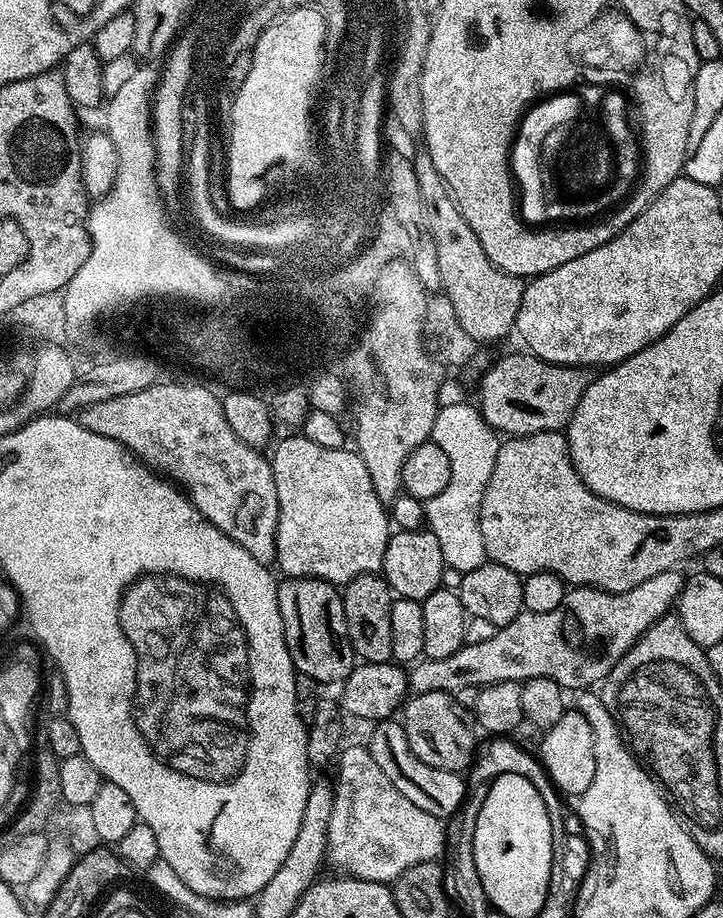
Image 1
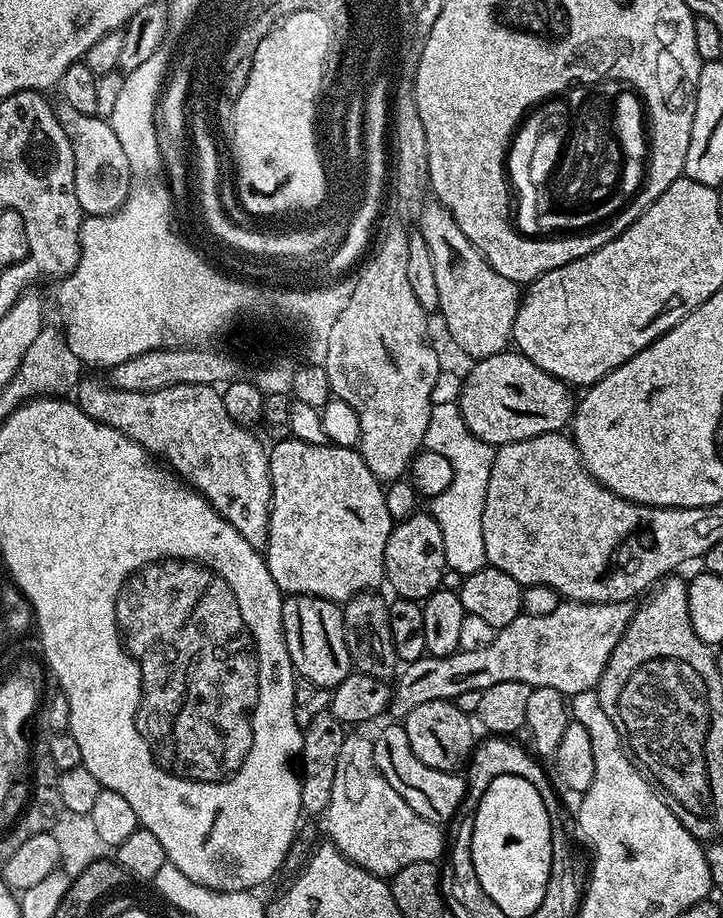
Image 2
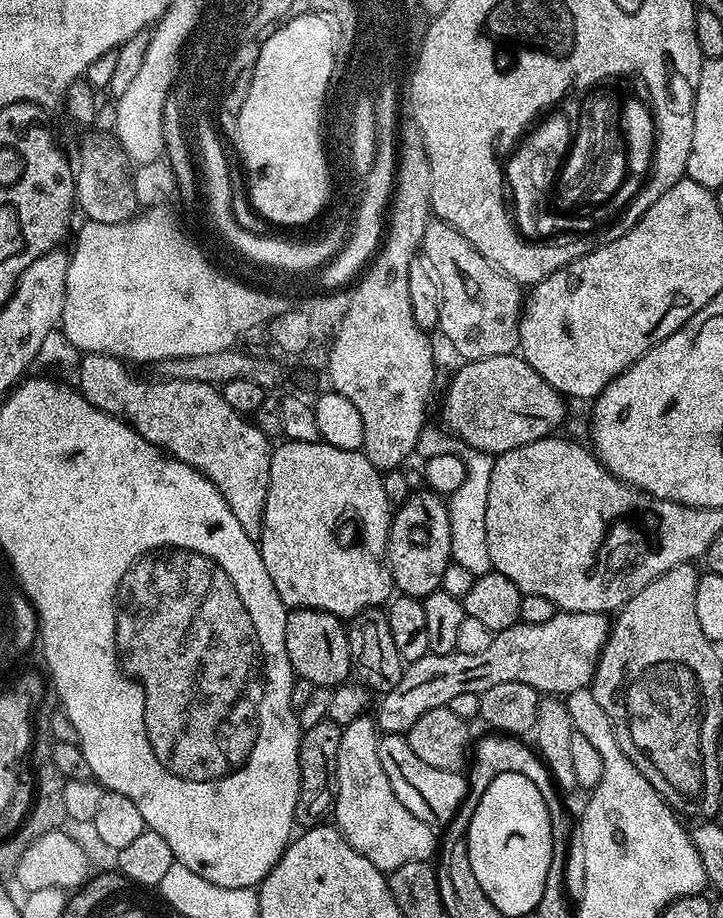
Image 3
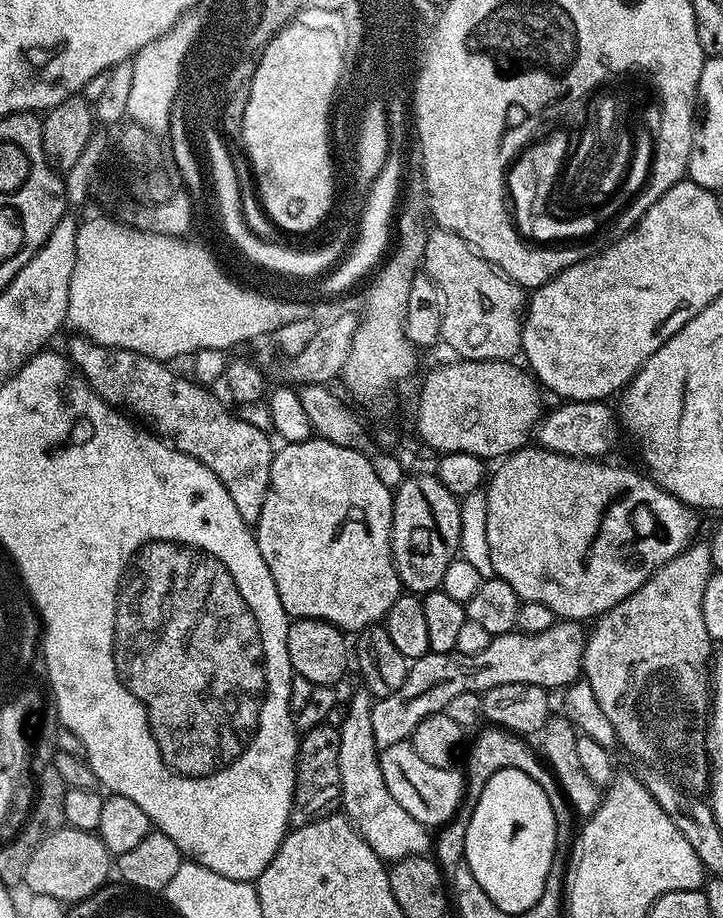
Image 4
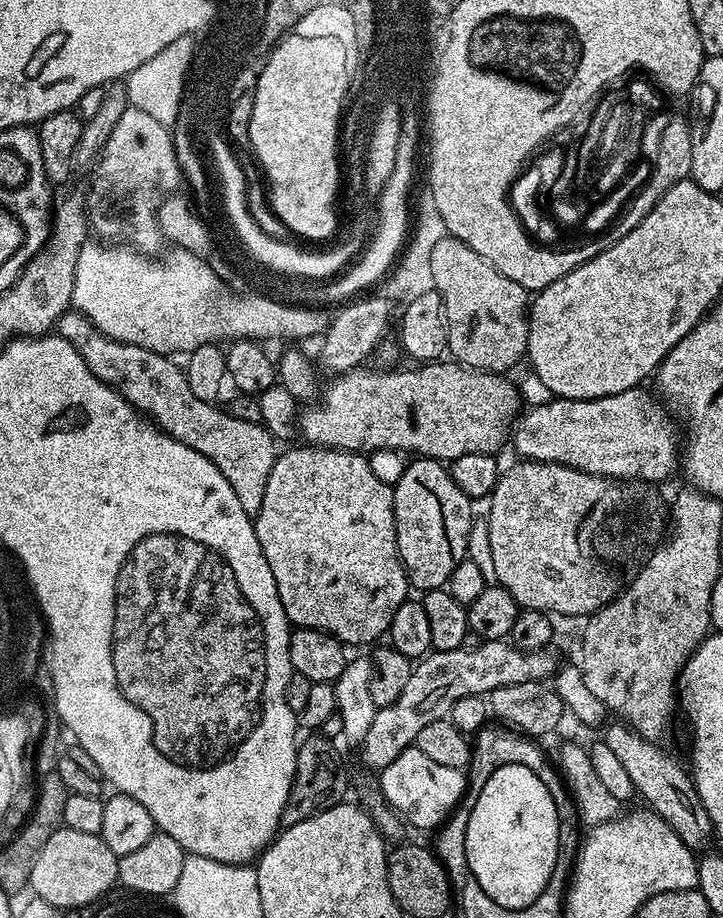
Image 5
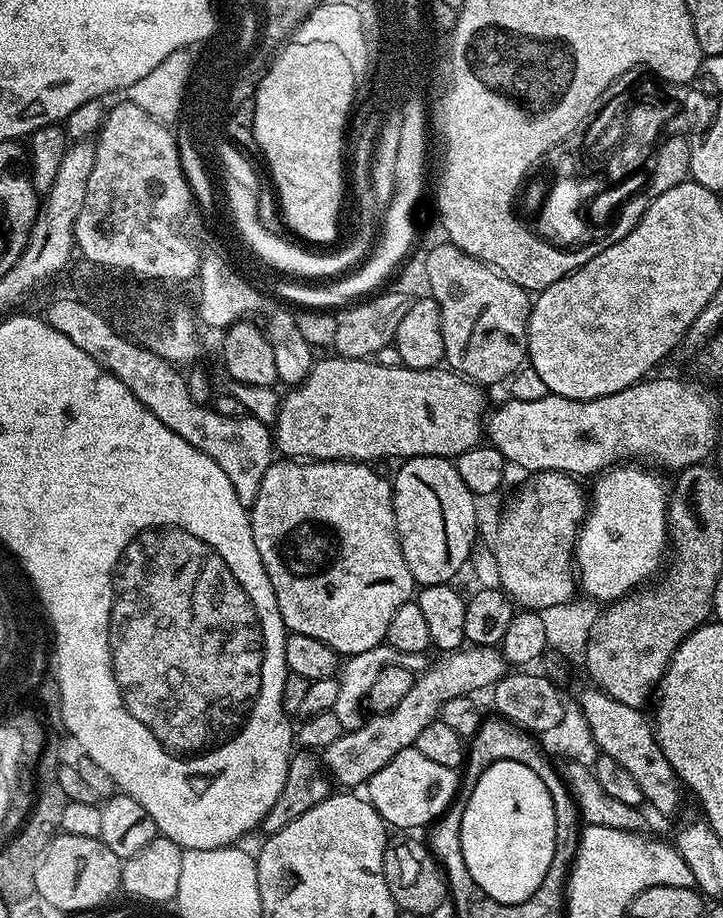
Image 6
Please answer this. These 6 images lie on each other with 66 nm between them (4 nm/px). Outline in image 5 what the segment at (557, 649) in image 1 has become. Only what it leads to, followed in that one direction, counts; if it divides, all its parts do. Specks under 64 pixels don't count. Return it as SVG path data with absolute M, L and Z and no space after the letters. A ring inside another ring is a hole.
M485 639L478 644L480 645L477 648L472 649L465 646L445 652L433 651L413 667L410 682L406 682L406 690L402 690L402 694L394 702L390 702L390 706L376 709L374 722L370 725L370 734L366 734L366 738L358 746L360 760L366 767L383 770L386 766L390 766L390 762L394 762L394 758L398 758L398 754L402 754L402 750L415 745L418 734L422 734L422 729L425 726L430 726L430 722L435 720L445 719L448 711L454 706L454 702L458 702L458 698L484 696L498 686L510 686L514 682L530 682L531 680L544 682L558 668L558 663L556 664L555 658L551 656L551 651L548 650L524 652L520 648L515 648L507 639Z

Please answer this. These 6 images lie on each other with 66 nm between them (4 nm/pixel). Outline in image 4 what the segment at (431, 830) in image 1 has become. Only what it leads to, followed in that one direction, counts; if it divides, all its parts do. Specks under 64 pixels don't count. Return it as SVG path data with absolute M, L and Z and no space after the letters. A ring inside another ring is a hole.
M367 695L356 696L352 700L352 705L348 708L348 713L344 716L344 721L338 724L340 730L340 745L338 746L338 768L340 770L340 798L343 815L347 816L356 826L365 842L378 854L378 858L385 862L395 862L407 856L423 856L433 847L434 840L429 829L420 824L398 802L394 802L394 794L386 790L386 778L382 778L382 766L380 765L380 755L374 742L374 722L372 721L372 704Z

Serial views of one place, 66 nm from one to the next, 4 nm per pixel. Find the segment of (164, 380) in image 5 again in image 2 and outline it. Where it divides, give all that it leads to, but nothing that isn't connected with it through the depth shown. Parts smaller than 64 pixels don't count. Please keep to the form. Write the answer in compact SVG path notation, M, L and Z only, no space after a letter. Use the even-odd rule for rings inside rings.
M81 382L74 389L74 400L90 418L126 434L126 438L138 442L138 446L166 462L167 467L185 484L192 485L201 496L205 496L212 509L226 518L226 522L230 522L230 526L234 526L234 530L238 530L238 534L242 534L242 538L246 538L250 546L260 550L267 545L268 519L272 509L269 449L260 445L259 438L252 433L255 431L234 422L234 418L226 414L224 397L213 385L179 384L153 392L131 392L111 386L99 388L96 384Z

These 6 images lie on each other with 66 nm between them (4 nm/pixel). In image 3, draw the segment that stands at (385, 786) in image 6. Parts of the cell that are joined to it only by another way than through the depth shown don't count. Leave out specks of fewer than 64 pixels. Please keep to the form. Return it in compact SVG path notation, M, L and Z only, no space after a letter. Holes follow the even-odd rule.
M383 735L378 746L378 762L382 762L382 770L386 770L386 778L390 778L390 787L398 794L398 802L414 814L414 818L422 818L422 822L433 826L447 825L452 815L465 803L468 792L467 779L460 772L438 770L438 766L429 766L422 762L414 750L410 750L407 739L403 735Z

